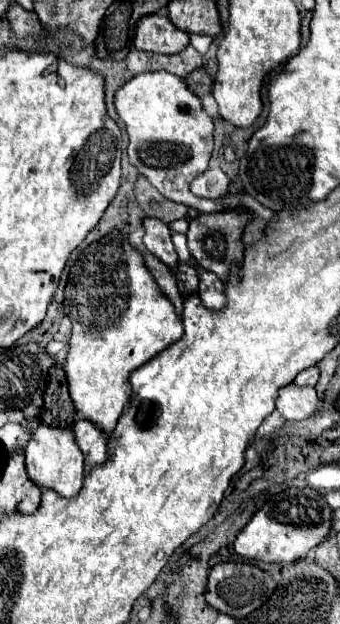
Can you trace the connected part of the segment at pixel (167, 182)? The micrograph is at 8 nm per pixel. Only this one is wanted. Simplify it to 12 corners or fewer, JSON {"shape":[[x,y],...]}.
{"shape":[[171,73],[115,91],[131,165],[165,199],[201,213],[213,121]]}

